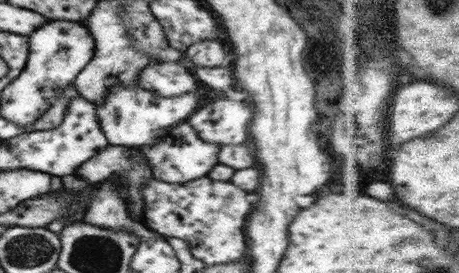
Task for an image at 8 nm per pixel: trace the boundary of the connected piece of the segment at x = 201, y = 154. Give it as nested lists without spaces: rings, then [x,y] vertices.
[[[190,124],[176,126],[172,132],[168,132],[163,138],[164,140],[161,138],[160,142],[154,146],[142,147],[144,150],[140,148],[140,152],[148,160],[148,168],[151,169],[153,178],[156,180],[182,184],[188,180],[207,176],[208,172],[212,170],[212,166],[218,162],[216,154],[220,148],[216,148],[216,144],[200,142],[196,132],[190,128]]]

